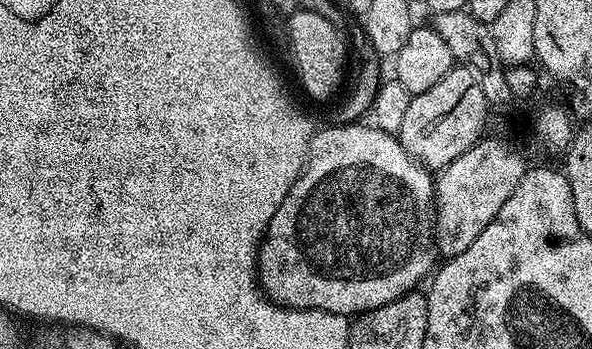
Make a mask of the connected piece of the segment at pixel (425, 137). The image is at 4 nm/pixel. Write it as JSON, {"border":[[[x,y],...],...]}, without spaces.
{"border":[[[452,67],[429,91],[412,96],[405,119],[397,134],[410,157],[431,171],[441,171],[457,155],[465,155],[484,136],[489,106],[477,81],[477,74],[466,67]]]}

